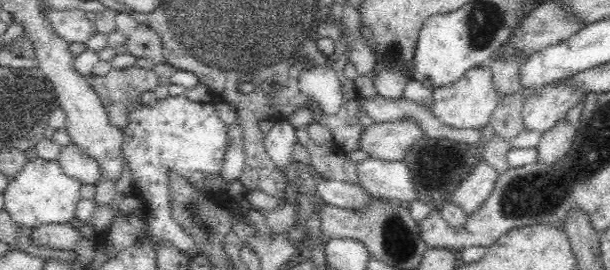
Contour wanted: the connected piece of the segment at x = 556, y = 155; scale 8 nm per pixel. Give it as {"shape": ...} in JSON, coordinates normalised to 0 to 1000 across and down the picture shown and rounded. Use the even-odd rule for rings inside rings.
{"shape":[[[926,437],[911,452],[908,467],[893,489],[879,541],[880,600],[889,607],[908,607],[911,593],[928,578],[931,548],[946,496],[944,463]]]}

